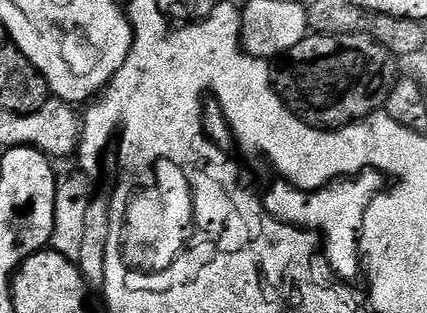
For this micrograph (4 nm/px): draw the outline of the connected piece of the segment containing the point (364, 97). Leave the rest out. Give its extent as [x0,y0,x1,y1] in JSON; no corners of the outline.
[272,33,400,130]

